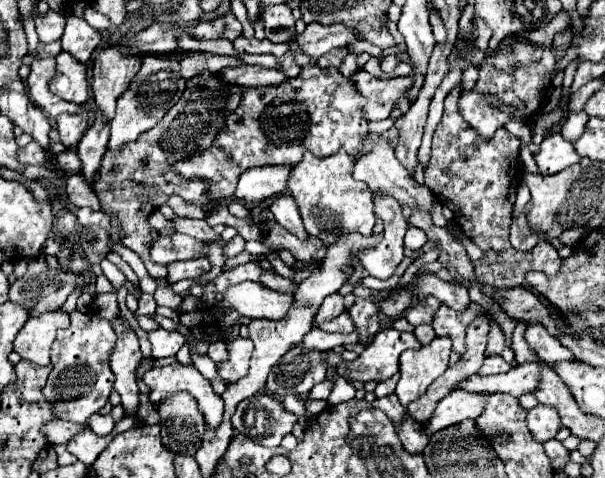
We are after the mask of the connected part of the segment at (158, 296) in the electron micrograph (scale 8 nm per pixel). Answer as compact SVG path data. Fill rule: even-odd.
M208 73L212 87L198 87L198 89L186 89L184 97L162 117L158 125L144 131L138 141L132 141L132 145L126 145L120 153L106 153L100 165L100 179L96 181L96 197L100 199L102 211L106 215L114 215L120 223L122 231L122 245L136 251L140 259L144 259L144 265L152 279L158 283L154 291L154 299L162 307L174 309L178 315L184 315L186 311L180 309L182 297L172 293L170 285L166 283L166 265L156 265L154 261L148 261L144 253L148 253L148 241L152 237L158 237L158 231L154 231L148 225L148 217L154 209L166 203L166 195L180 195L188 201L206 201L208 195L208 181L202 181L198 177L194 179L182 179L178 173L172 171L172 167L178 161L190 159L196 153L202 153L216 141L216 133L220 133L226 127L226 117L234 113L238 107L244 87L242 85L226 85L220 81L218 73Z

